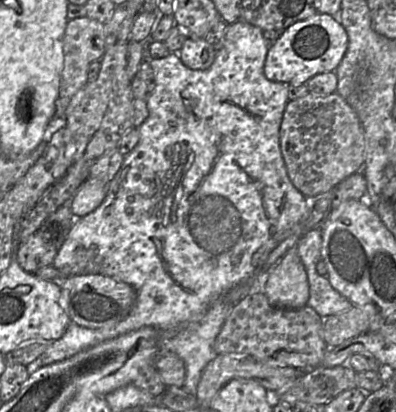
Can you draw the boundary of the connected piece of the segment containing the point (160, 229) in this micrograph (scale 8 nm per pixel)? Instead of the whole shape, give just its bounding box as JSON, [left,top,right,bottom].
[38,19,353,396]

